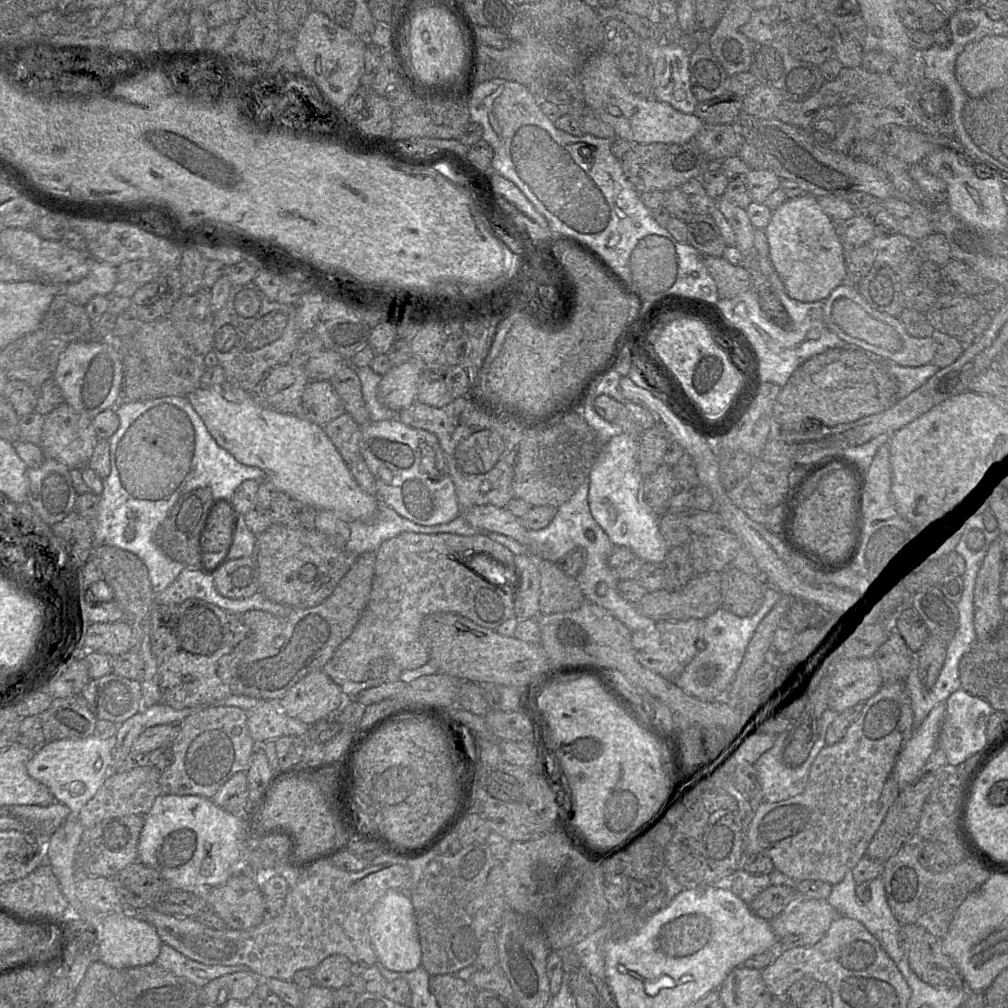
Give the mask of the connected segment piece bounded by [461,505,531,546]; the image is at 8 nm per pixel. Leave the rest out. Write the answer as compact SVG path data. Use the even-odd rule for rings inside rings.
M494 505L474 506L467 510L463 510L461 515L463 515L466 521L474 527L505 535L518 541L523 546L526 546L526 530L531 529L526 529L522 524L521 518L513 515L505 507L497 507Z

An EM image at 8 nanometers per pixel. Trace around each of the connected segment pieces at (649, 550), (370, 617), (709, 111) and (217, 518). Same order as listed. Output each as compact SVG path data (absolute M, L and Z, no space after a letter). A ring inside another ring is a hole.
M626 433L614 436L603 448L590 472L588 503L596 522L614 546L630 549L644 562L662 563L669 551L659 529L659 516L639 501L644 475L639 470L639 441Z
M403 532L391 539L384 541L375 552L374 576L368 604L351 635L336 649L332 655L330 662L333 668L336 671L344 674L344 678L350 681L365 682L369 677L369 670L372 661L378 658L392 659L402 671L416 669L427 664L429 661L429 654L421 642L421 623L426 616L437 612L458 614L481 627L495 630L503 622L514 617L515 583L512 583L509 576L510 574L504 574L504 567L506 567L506 556L515 555L503 545L483 535L462 536L451 533L426 534ZM480 557L484 557L490 561L496 562L496 564L498 564L498 568L496 566L494 570L491 570L491 566L488 564L486 566L486 562Z
M731 92L709 101L698 102L694 115L707 125L733 124L743 112L743 97Z
M225 503L214 507L200 534L200 544L205 552L223 550L229 540L230 519L230 509Z

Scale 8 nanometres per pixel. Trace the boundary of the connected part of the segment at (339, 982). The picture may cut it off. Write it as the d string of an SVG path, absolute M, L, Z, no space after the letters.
M342 954L326 957L313 969L314 985L332 990L343 987L352 975L351 964Z

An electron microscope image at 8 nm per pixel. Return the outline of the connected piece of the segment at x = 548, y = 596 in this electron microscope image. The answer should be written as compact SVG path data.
M536 559L540 574L539 613L549 615L578 609L584 595L575 579L565 575L555 564Z

